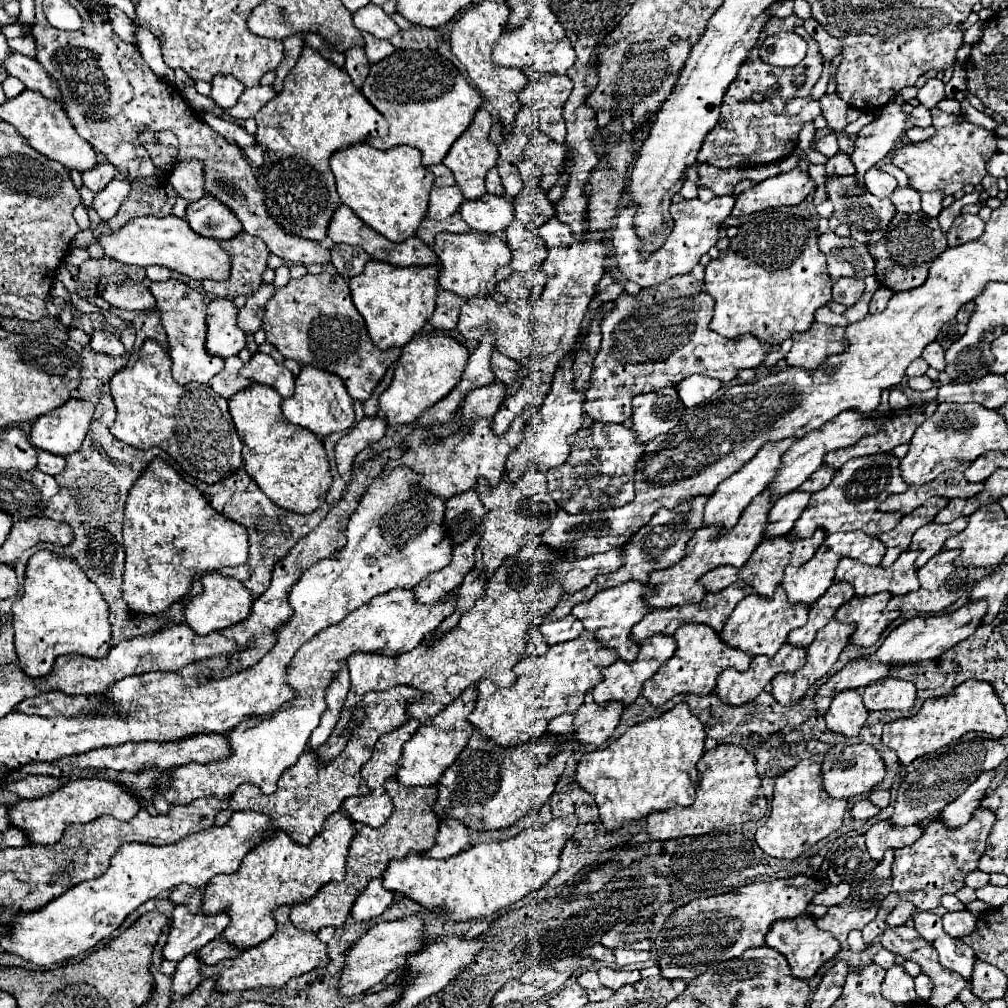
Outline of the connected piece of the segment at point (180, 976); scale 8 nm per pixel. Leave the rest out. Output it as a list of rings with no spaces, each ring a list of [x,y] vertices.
[[[189,954],[189,958],[183,958],[173,974],[173,994],[191,994],[195,986],[203,980],[201,970],[203,966],[201,962],[197,962],[197,954]]]

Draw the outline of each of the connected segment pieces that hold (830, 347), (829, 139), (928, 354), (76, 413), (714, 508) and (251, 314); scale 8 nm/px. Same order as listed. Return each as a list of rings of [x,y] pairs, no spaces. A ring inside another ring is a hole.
[[[813,322],[813,326],[807,332],[797,332],[791,338],[793,348],[787,352],[785,362],[789,366],[799,366],[809,372],[817,370],[817,366],[821,366],[825,358],[847,350],[845,328],[841,326],[827,326]]]
[[[829,134],[829,136],[821,138],[813,148],[815,148],[817,152],[825,154],[827,158],[831,158],[831,156],[835,156],[835,154],[839,152],[839,150],[837,150],[837,136],[835,136],[835,134]]]
[[[931,342],[925,350],[923,350],[923,360],[935,368],[935,370],[943,370],[945,368],[945,350],[941,348],[939,342]]]
[[[81,398],[67,400],[61,408],[39,416],[31,428],[31,444],[39,450],[67,456],[81,448],[91,422],[95,406]]]
[[[785,438],[785,442],[773,442],[773,446],[763,446],[753,460],[749,460],[741,470],[737,470],[733,474],[733,478],[727,478],[725,482],[721,482],[717,486],[717,490],[713,492],[713,496],[709,498],[707,506],[705,506],[705,526],[721,526],[721,528],[731,528],[733,522],[739,520],[741,512],[749,506],[749,502],[769,486],[769,482],[773,480],[773,474],[777,472],[777,466],[781,466],[781,454],[785,454],[785,450],[795,442],[797,438]]]
[[[263,282],[249,298],[247,304],[239,312],[239,326],[245,332],[257,332],[261,328],[261,320],[265,314],[265,304],[269,298],[275,294],[275,284],[273,282]]]

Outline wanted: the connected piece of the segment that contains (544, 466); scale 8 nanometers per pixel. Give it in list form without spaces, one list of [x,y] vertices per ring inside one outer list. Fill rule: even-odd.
[[[567,356],[559,364],[559,368],[555,370],[555,376],[553,376],[551,390],[545,396],[545,402],[541,406],[541,424],[537,424],[537,426],[531,426],[531,422],[525,424],[523,442],[519,444],[517,450],[513,450],[513,454],[509,454],[507,476],[511,482],[517,482],[517,478],[521,478],[525,474],[525,470],[529,470],[529,464],[535,464],[541,468],[541,472],[547,472],[549,468],[561,466],[567,460],[567,456],[569,456],[567,438],[581,428],[581,424],[583,424],[583,402],[585,402],[585,394],[579,394],[573,390],[571,364],[573,364],[573,356]]]

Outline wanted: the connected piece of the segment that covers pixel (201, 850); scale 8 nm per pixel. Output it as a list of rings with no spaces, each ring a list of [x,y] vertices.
[[[239,810],[233,812],[225,826],[189,834],[173,844],[123,844],[103,876],[73,886],[37,912],[17,914],[17,918],[13,918],[13,930],[9,938],[3,938],[1,946],[5,952],[17,954],[39,968],[51,968],[61,960],[75,958],[107,938],[133,910],[163,890],[171,890],[179,884],[203,888],[213,876],[235,872],[245,854],[269,832],[269,822],[271,818],[265,814]]]

